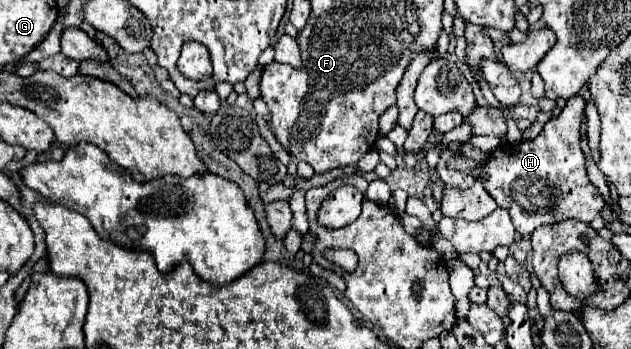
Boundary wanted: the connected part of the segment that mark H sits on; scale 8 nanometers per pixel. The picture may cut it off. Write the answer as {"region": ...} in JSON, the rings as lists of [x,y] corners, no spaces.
{"region":[[[574,95],[568,99],[562,113],[554,119],[550,119],[540,135],[534,141],[520,141],[520,143],[504,143],[496,147],[492,153],[488,153],[488,159],[478,173],[478,179],[482,181],[484,189],[492,195],[492,199],[506,211],[510,211],[510,217],[514,221],[514,227],[520,235],[530,235],[534,229],[542,225],[552,225],[564,219],[580,219],[584,223],[590,223],[604,207],[604,199],[598,193],[598,189],[590,183],[586,175],[584,165],[584,153],[580,149],[580,117],[584,113],[584,99]]]}

